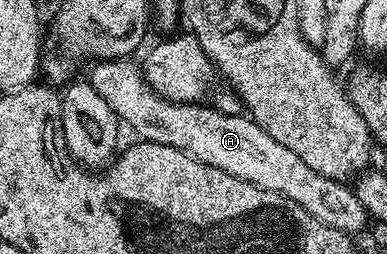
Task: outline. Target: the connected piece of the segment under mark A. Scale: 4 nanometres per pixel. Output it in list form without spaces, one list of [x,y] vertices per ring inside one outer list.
[[[126,58],[96,62],[92,66],[89,82],[112,107],[118,120],[124,124],[126,122],[140,140],[183,150],[208,166],[219,167],[229,175],[250,181],[265,190],[275,191],[299,203],[307,215],[315,215],[315,219],[319,219],[319,223],[327,223],[327,227],[335,227],[350,235],[358,235],[364,229],[366,232],[365,208],[346,182],[332,181],[329,177],[319,175],[319,171],[311,171],[311,167],[307,167],[307,163],[303,163],[295,151],[276,142],[244,114],[223,113],[203,103],[183,104],[159,96],[146,83],[140,66],[134,63],[134,60]]]

